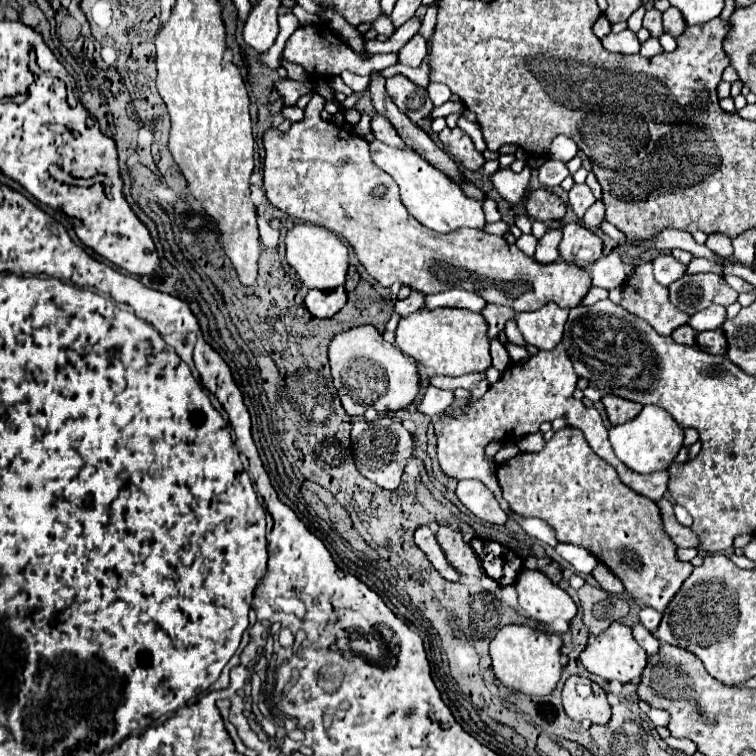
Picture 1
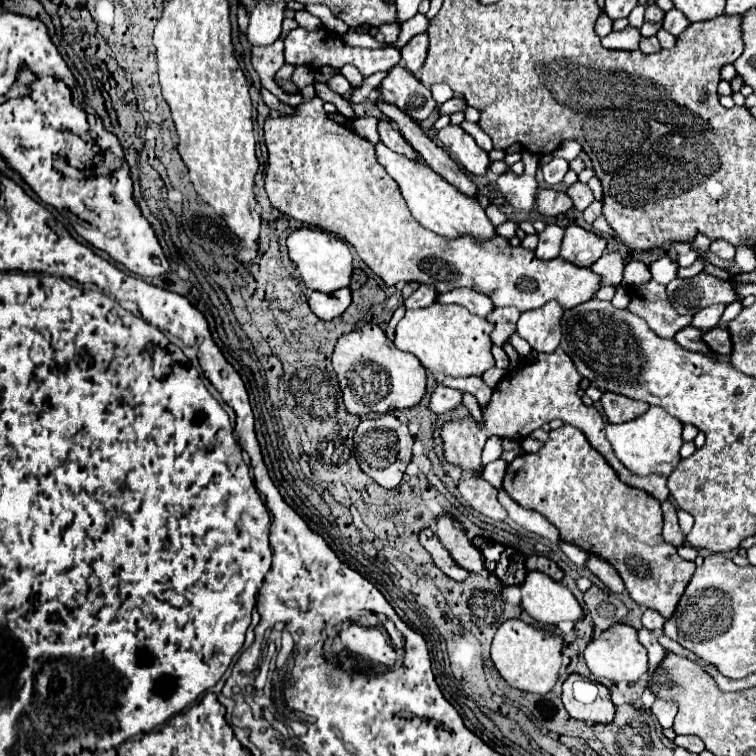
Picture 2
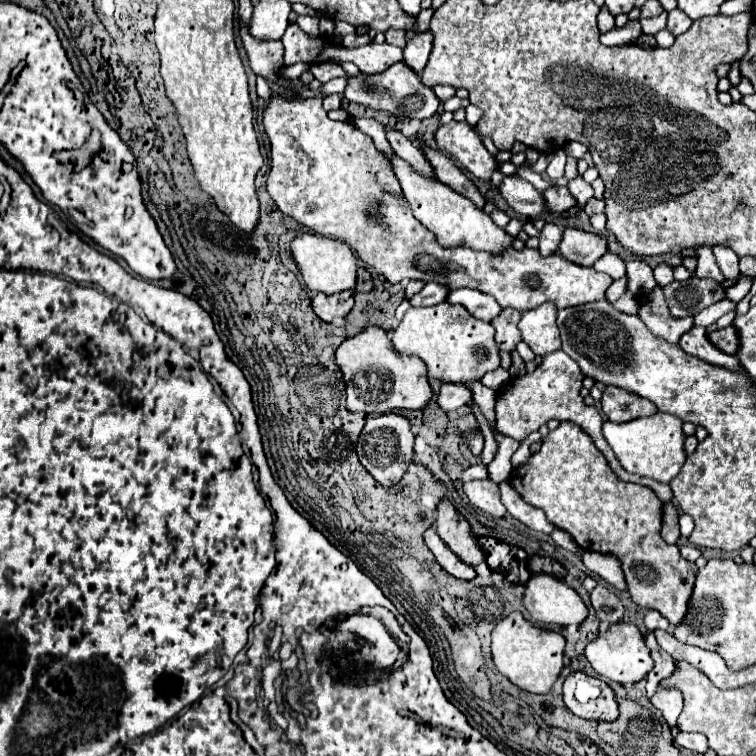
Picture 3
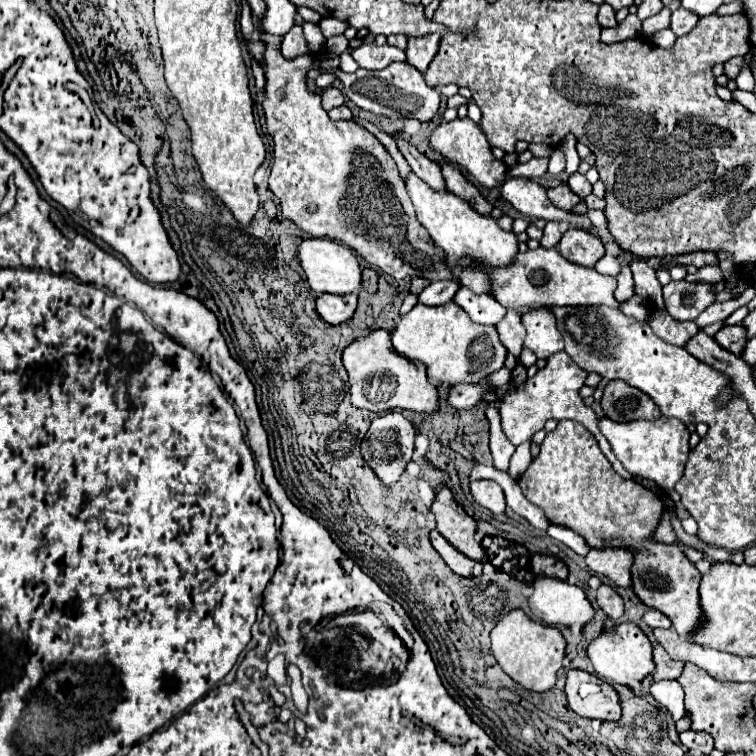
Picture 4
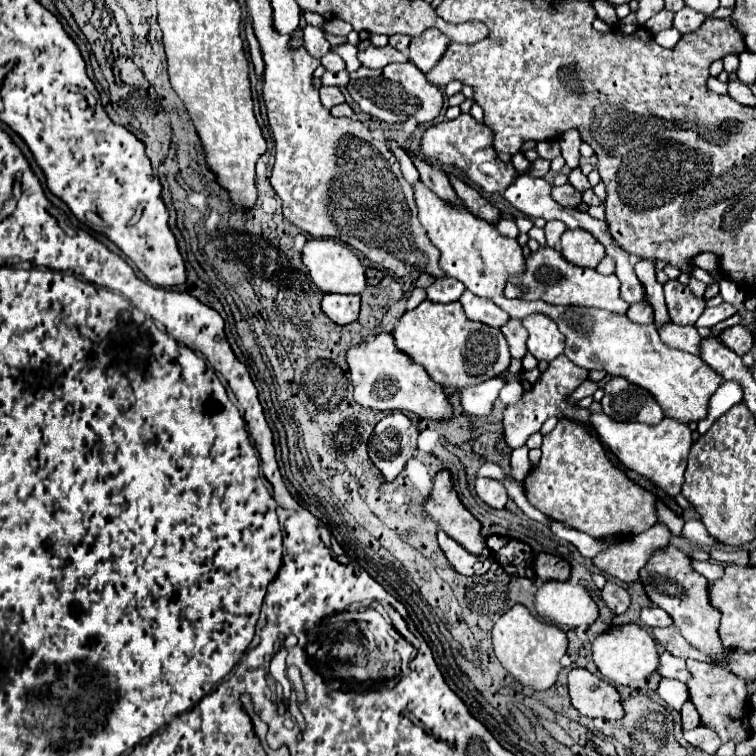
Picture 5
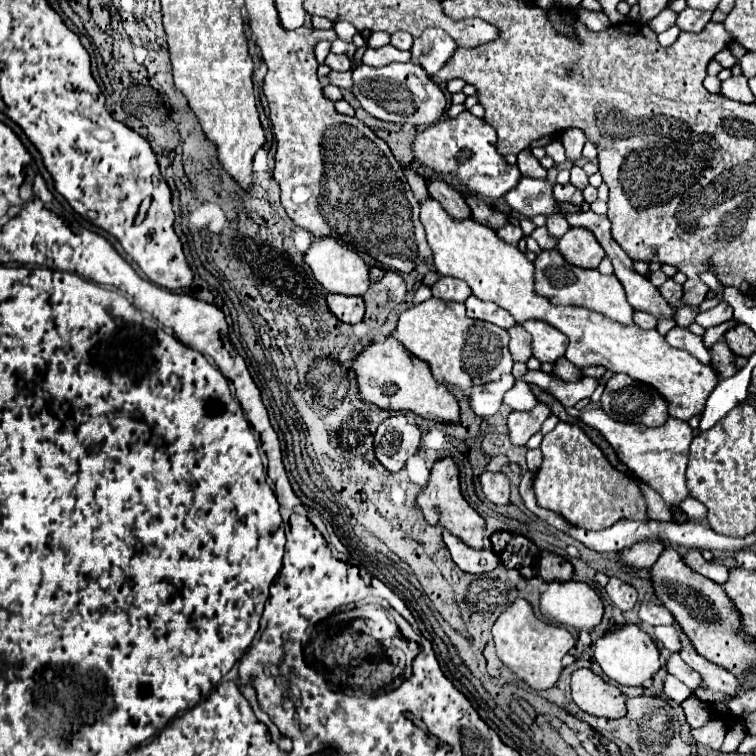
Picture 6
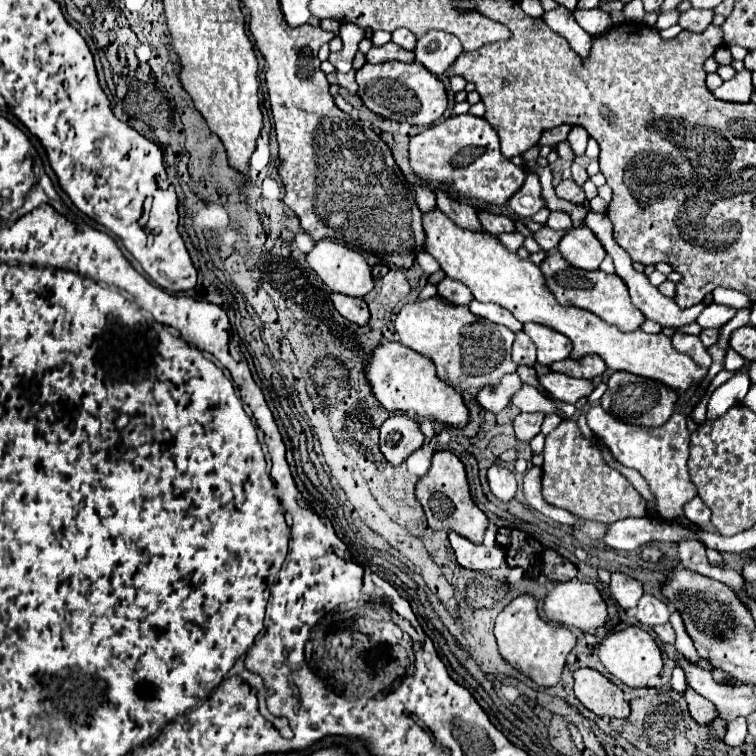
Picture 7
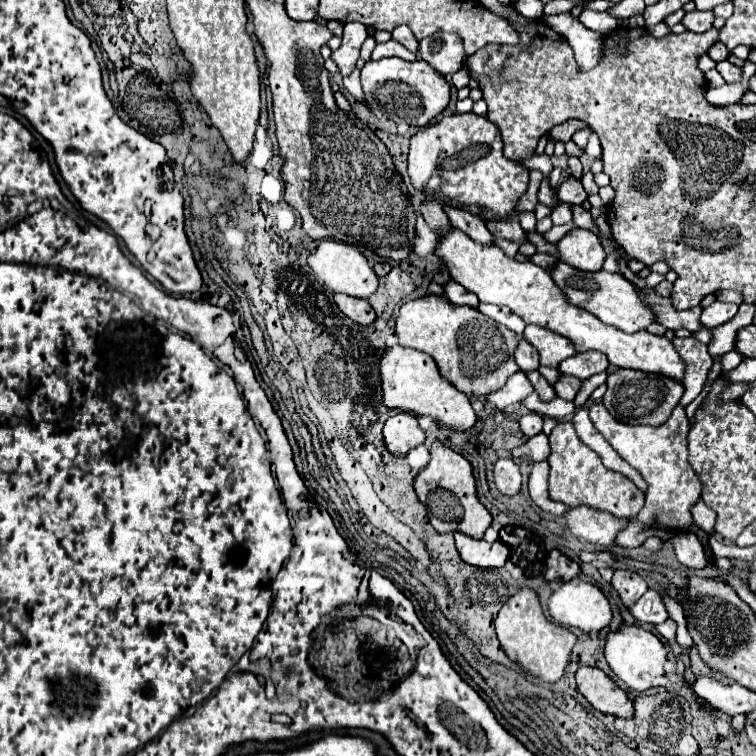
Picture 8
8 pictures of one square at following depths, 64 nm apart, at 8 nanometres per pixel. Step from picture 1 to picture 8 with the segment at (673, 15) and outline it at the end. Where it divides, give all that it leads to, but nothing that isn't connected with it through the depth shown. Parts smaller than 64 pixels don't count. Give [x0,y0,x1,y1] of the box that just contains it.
[682,10,712,32]

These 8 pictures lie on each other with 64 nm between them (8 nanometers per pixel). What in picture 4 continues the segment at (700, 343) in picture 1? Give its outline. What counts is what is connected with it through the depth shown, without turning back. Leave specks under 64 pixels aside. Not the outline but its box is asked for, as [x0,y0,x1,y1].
[714,324,746,356]

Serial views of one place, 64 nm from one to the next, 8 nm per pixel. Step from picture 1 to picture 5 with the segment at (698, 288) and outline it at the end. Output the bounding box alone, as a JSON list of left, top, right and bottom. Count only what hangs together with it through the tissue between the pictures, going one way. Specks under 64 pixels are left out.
[664,280,706,324]

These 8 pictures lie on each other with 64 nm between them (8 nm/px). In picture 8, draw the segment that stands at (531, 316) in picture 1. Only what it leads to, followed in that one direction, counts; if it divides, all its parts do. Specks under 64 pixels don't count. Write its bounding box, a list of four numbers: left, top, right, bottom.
[524,326,576,368]

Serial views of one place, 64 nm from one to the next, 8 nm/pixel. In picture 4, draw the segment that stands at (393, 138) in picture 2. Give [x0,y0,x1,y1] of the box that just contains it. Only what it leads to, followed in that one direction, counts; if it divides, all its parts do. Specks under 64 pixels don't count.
[396,136,446,190]

